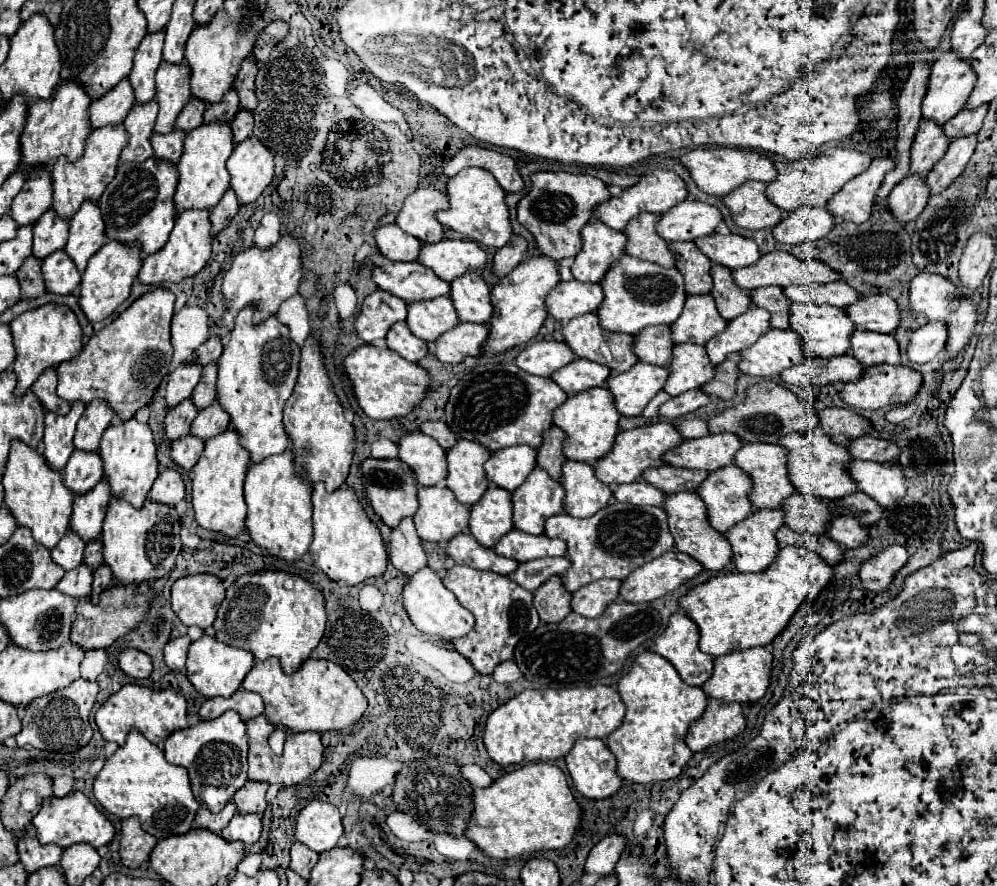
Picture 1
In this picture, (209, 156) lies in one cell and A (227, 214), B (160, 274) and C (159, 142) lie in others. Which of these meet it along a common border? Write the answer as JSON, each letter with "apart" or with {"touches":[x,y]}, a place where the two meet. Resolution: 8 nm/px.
{"A":{"touches":[220,198]},"B":{"touches":[194,208]},"C":{"touches":[182,148]}}

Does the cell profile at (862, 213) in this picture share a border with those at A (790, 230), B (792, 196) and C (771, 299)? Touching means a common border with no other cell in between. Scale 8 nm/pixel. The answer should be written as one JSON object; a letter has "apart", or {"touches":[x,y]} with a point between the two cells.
{"A":{"touches":[832,213]},"B":{"touches":[850,180]},"C":"apart"}

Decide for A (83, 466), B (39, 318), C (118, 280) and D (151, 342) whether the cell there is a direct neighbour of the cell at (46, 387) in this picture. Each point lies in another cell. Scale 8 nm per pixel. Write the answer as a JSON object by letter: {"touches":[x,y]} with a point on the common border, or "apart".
{"A":"apart","B":{"touches":[40,374]},"C":"apart","D":{"touches":[56,388]}}

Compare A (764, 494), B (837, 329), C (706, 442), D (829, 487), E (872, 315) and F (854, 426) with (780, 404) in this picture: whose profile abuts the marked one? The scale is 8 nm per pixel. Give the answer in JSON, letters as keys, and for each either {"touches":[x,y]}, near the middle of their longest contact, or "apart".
{"A":{"touches":[762,442]},"B":"apart","C":{"touches":[730,432]},"D":{"touches":[797,432]},"E":"apart","F":{"touches":[818,419]}}

